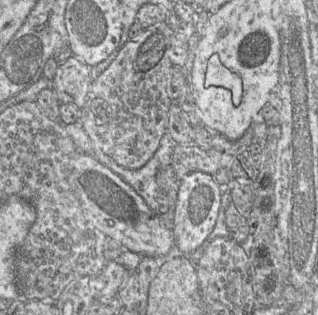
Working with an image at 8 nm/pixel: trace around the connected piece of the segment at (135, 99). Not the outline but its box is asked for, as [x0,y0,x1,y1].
[80,23,173,169]

